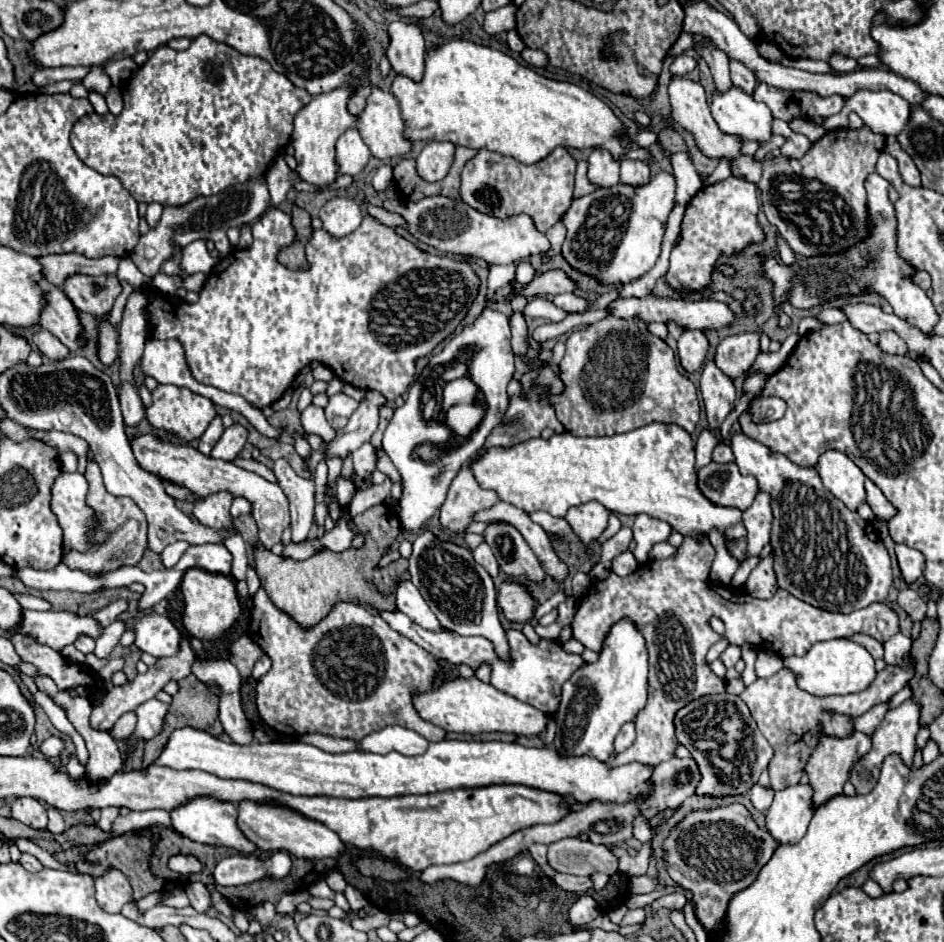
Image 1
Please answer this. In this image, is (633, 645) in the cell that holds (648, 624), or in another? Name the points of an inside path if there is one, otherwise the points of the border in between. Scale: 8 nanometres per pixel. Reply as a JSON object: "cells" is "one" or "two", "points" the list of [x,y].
{"cells":"two","points":[[599,654],[603,650],[604,640],[611,627],[621,619],[630,619],[641,632],[645,647],[647,648],[649,664],[647,698]]}

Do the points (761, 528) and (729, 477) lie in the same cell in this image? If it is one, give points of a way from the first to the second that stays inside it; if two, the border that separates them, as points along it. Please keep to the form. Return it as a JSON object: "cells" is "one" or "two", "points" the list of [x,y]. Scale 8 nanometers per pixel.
{"cells":"two","points":[[742,512],[746,511],[753,504],[753,501],[755,500],[757,493],[760,492]]}

